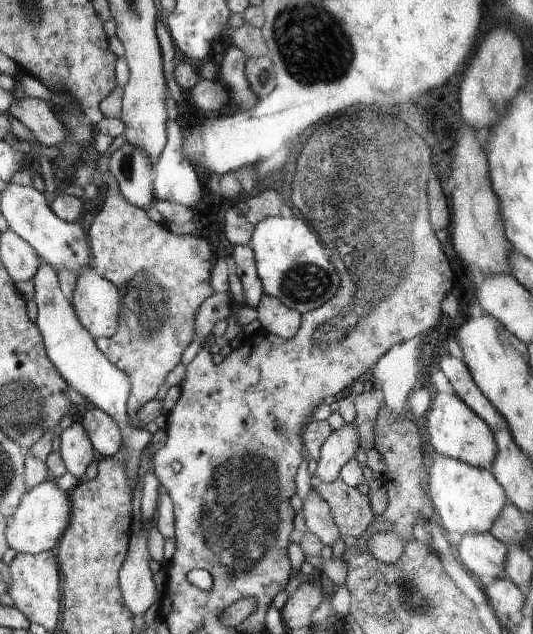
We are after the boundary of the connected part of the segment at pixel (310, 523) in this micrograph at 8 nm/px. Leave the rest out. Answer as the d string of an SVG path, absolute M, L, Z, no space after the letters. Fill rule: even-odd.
M312 487L311 493L303 499L303 515L308 532L313 533L323 546L332 546L340 537L339 529L331 516L329 505Z

